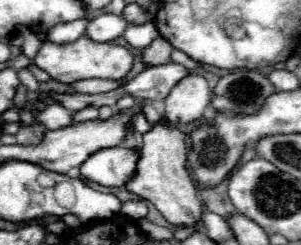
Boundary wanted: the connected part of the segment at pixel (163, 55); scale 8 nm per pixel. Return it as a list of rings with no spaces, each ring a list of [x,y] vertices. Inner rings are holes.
[[[158,36],[144,52],[142,52],[142,62],[146,66],[160,66],[160,64],[168,64],[170,62],[170,52],[172,52],[172,44]]]

